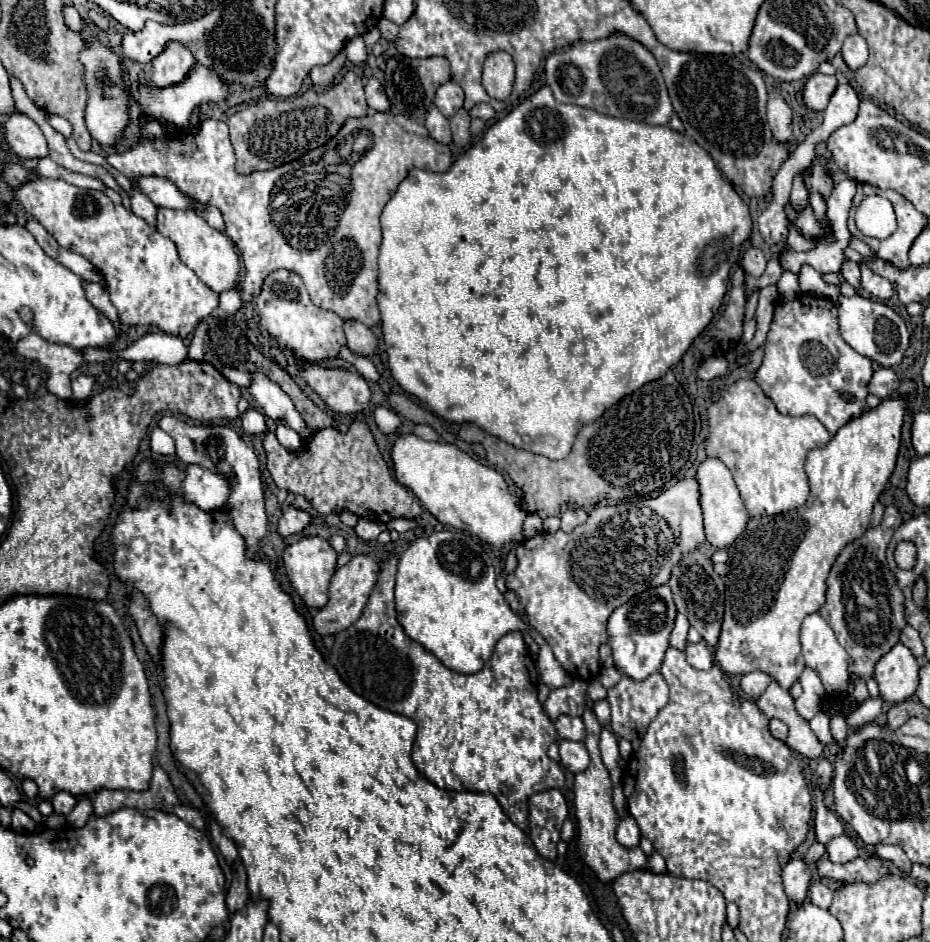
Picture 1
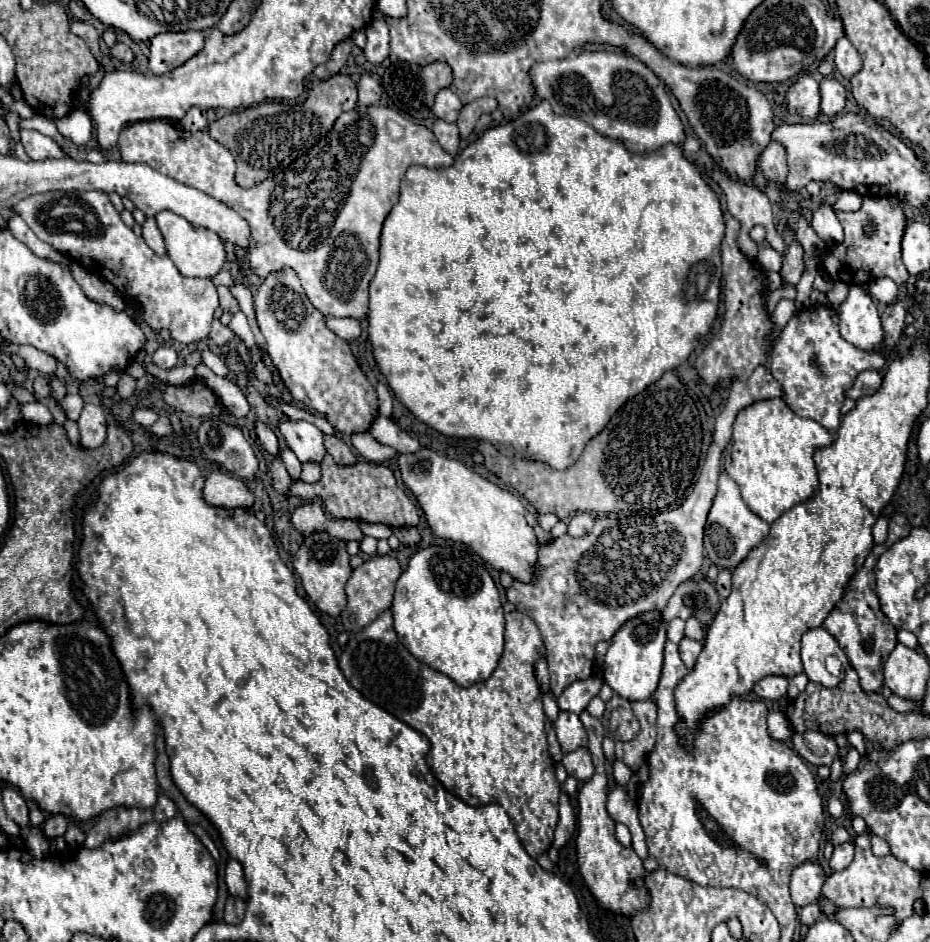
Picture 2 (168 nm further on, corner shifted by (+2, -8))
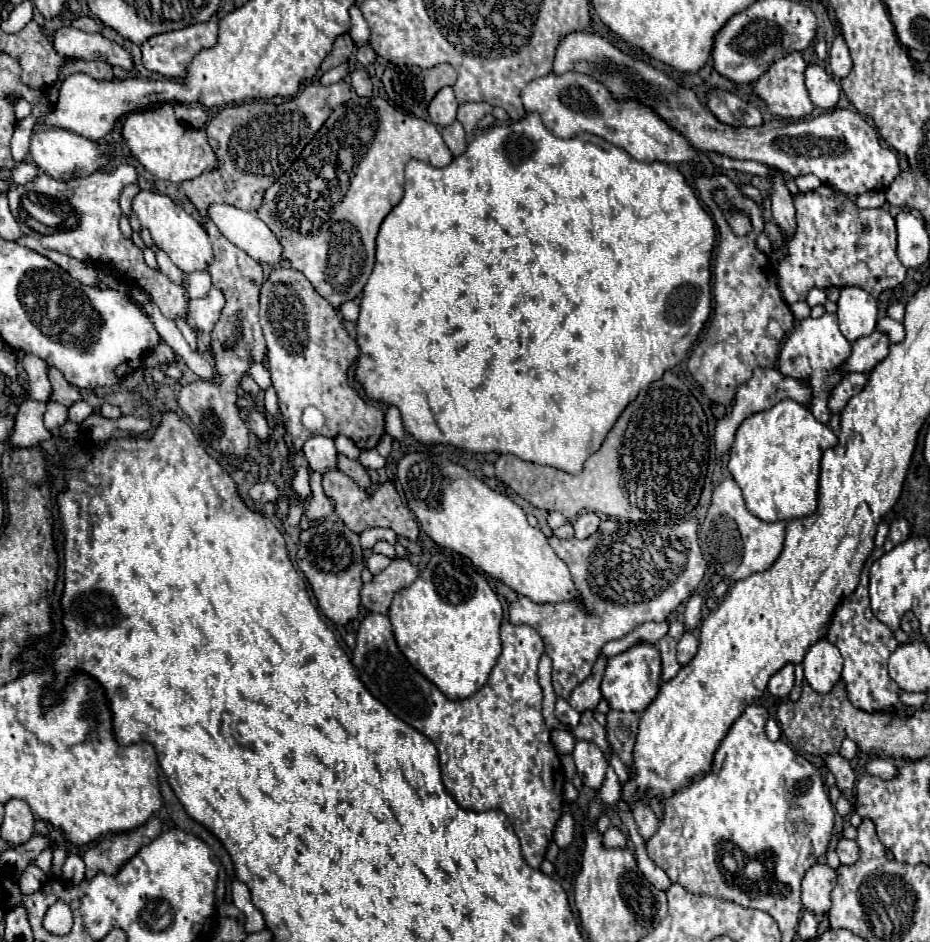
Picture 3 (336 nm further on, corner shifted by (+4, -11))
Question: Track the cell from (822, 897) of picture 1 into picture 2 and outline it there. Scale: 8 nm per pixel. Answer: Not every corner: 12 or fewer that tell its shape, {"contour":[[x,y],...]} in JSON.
{"contour":[[808,904],[800,910],[800,920],[812,926],[820,918],[820,906]]}

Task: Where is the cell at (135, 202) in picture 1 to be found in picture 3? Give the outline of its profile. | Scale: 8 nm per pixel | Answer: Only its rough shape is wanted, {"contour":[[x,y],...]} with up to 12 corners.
{"contour":[[162,249],[156,251],[156,261],[168,279],[184,281],[184,273],[168,259]]}

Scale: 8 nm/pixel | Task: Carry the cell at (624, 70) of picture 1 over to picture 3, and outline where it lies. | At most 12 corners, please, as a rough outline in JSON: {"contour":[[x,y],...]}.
{"contour":[[590,75],[522,91],[556,137],[594,133],[636,161],[698,163],[652,107]]}

